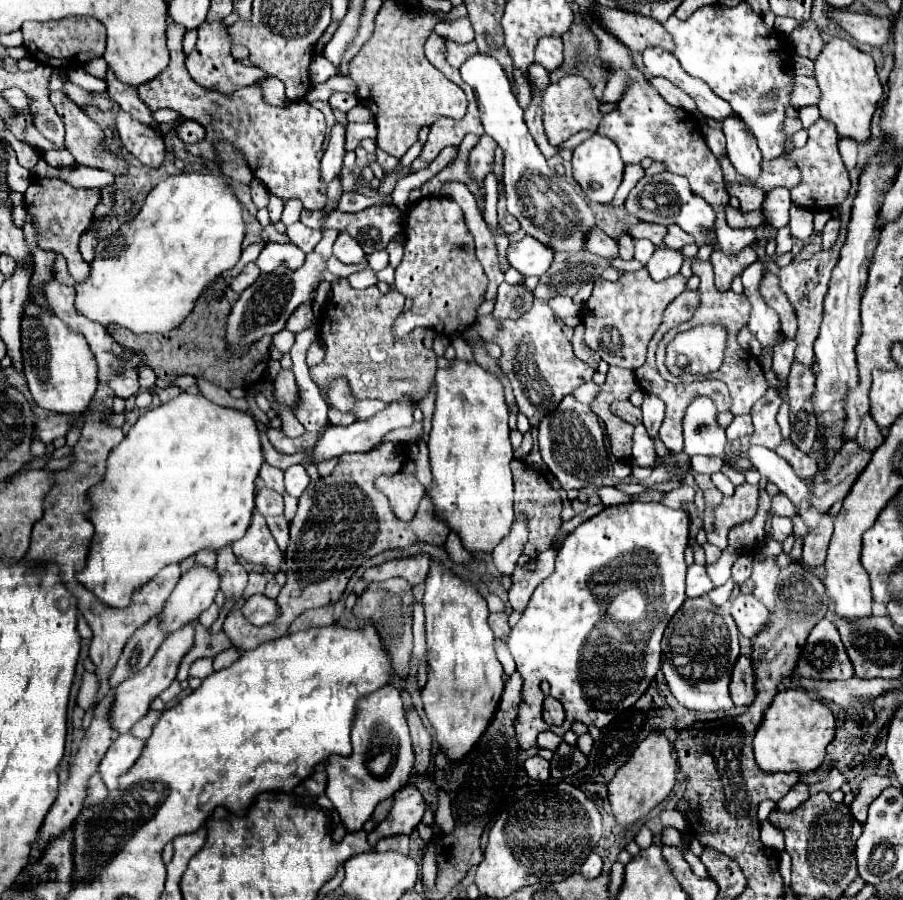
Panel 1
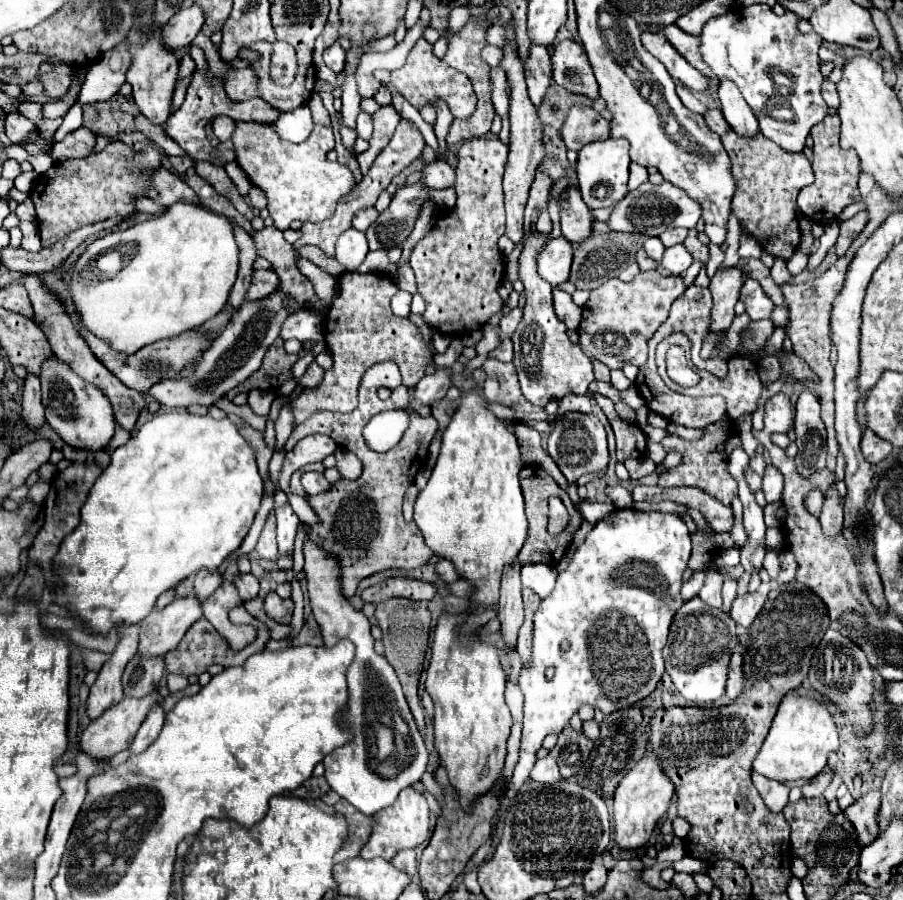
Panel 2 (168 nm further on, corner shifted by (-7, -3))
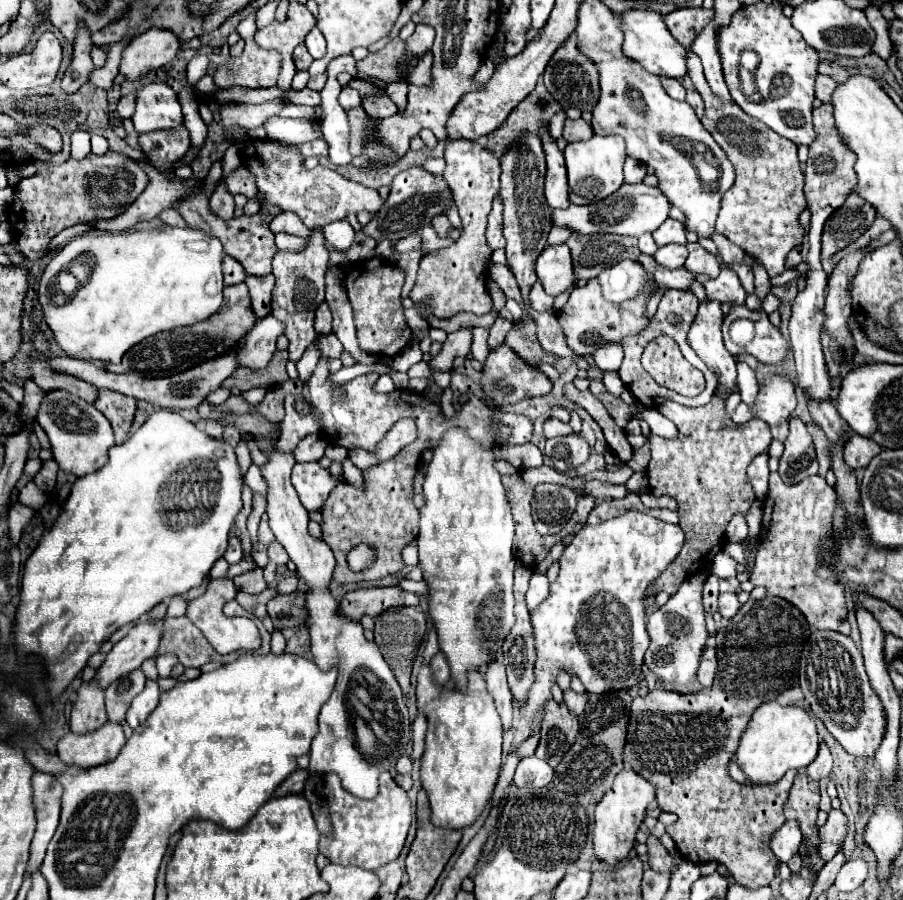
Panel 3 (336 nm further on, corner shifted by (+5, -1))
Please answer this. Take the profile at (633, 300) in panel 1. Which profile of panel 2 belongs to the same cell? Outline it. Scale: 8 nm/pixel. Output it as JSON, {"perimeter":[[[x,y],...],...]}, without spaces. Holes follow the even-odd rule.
{"perimeter":[[[658,270],[640,272],[628,284],[610,278],[592,290],[588,302],[582,306],[582,320],[578,326],[580,348],[610,370],[620,370],[626,364],[642,366],[648,358],[648,340],[668,318],[672,302],[684,290],[686,286],[680,276],[662,276]]]}

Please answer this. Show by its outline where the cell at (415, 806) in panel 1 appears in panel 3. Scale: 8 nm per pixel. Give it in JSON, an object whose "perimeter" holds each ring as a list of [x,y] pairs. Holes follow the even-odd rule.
{"perimeter":[[[382,772],[380,792],[374,800],[352,798],[352,794],[340,788],[340,780],[336,780],[336,776],[324,778],[322,798],[330,808],[330,818],[334,824],[332,836],[322,836],[322,842],[320,842],[320,852],[330,862],[376,870],[398,858],[400,850],[404,848],[414,814],[412,814],[412,804],[408,800],[408,794],[392,780],[388,772]]]}

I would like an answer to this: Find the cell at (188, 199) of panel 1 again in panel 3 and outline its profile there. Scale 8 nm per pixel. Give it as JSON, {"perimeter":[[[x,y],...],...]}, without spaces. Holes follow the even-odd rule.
{"perimeter":[[[162,222],[150,230],[126,230],[126,232],[102,232],[82,234],[68,242],[46,266],[40,280],[38,298],[60,348],[82,360],[120,362],[124,352],[146,336],[158,332],[170,332],[180,326],[188,326],[212,316],[222,306],[222,258],[224,250],[216,236],[210,236],[198,228],[176,228]],[[68,272],[74,276],[72,284],[64,286],[60,276]]]}

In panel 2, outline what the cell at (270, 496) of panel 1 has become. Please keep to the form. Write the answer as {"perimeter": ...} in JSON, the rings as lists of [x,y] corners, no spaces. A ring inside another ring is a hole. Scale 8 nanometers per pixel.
{"perimeter":[[[290,506],[276,510],[278,518],[278,550],[280,556],[292,556],[294,554],[294,536],[298,528],[298,516]]]}

